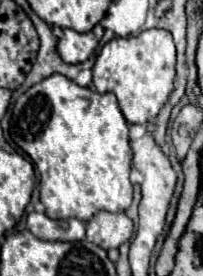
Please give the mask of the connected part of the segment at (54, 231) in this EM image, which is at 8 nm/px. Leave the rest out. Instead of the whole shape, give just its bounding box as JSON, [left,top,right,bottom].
[26,212,86,242]

